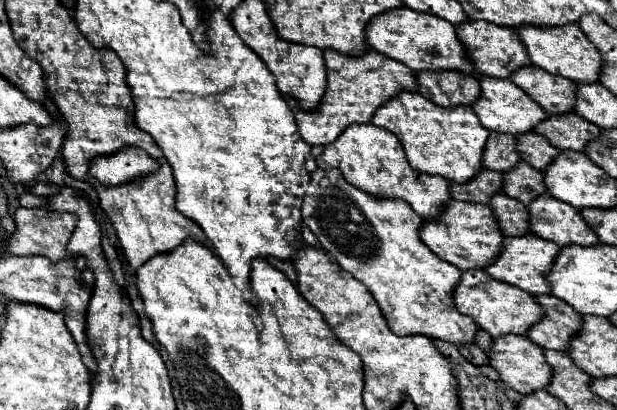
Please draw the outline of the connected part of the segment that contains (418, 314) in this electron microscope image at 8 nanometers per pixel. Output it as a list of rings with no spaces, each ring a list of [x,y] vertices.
[[[317,169],[315,173],[311,173],[311,185],[307,189],[307,197],[303,201],[301,213],[303,213],[303,223],[313,231],[321,247],[337,259],[343,271],[351,273],[357,281],[361,281],[373,293],[389,327],[397,335],[401,337],[425,335],[425,337],[441,339],[453,345],[471,345],[475,341],[475,333],[479,331],[479,325],[471,317],[459,313],[453,303],[453,291],[459,285],[461,271],[455,265],[439,259],[421,241],[419,229],[423,225],[423,219],[405,201],[375,199],[367,195],[365,191],[349,185],[339,173],[339,169],[331,169],[331,171]]]

